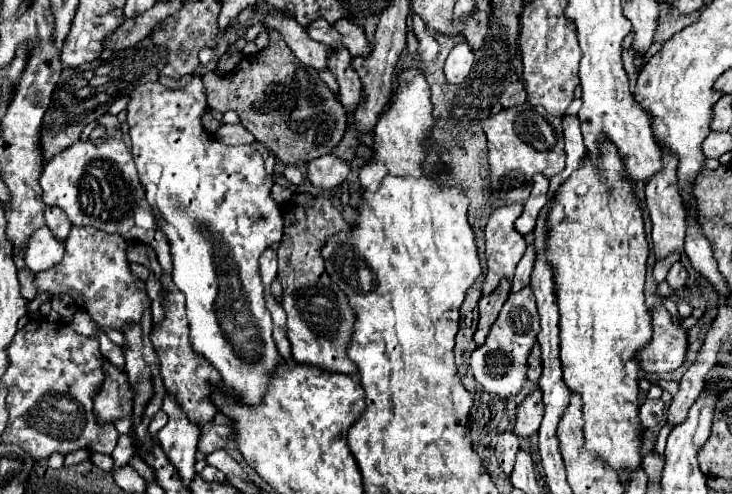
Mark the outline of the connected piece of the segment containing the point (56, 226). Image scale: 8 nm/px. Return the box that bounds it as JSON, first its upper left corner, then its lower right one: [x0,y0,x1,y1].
[44,207,72,241]

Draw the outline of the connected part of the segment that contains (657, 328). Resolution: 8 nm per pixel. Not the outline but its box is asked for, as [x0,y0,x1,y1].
[638,305,688,375]

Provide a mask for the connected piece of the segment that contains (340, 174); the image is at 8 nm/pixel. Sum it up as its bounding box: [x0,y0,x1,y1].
[308,155,348,189]

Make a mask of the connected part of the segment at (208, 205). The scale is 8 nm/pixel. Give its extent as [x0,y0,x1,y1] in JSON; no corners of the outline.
[126,73,284,403]

